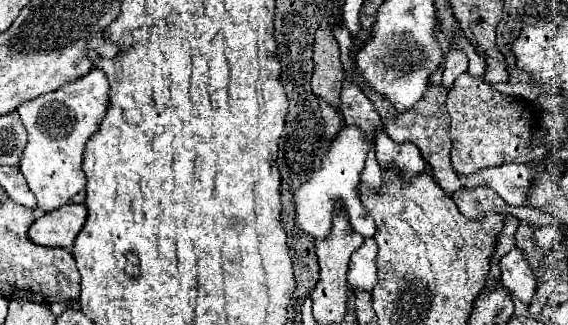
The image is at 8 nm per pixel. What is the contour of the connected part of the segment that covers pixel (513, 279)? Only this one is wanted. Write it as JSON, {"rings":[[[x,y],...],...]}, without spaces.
{"rings":[[[516,249],[506,253],[500,259],[500,269],[502,269],[502,275],[500,275],[502,285],[506,285],[506,289],[510,289],[514,299],[528,305],[534,295],[534,289],[536,289],[536,277],[534,277],[530,265],[526,263],[526,259],[522,257],[522,253],[518,253]]]}

